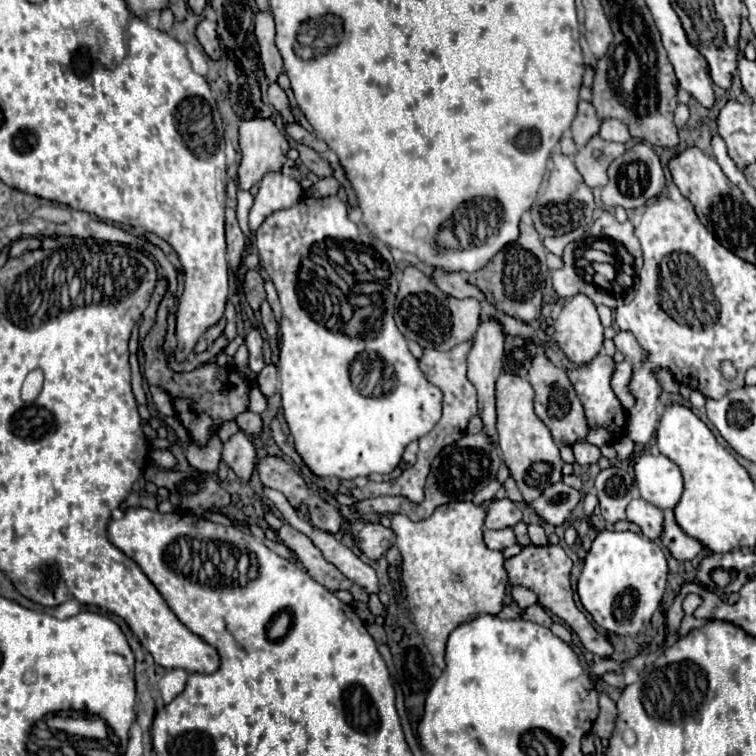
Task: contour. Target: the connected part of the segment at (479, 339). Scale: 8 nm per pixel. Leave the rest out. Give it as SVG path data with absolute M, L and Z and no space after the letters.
M483 320L475 332L475 338L473 338L473 348L467 356L467 366L469 366L469 380L471 384L477 388L479 392L479 416L483 420L483 432L485 436L489 436L489 440L495 442L495 436L497 436L496 430L496 397L495 397L495 380L501 372L501 360L503 360L503 328L499 322L495 320Z

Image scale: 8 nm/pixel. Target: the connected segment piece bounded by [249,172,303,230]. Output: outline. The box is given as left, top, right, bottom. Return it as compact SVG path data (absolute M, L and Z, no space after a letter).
M281 172L265 174L259 184L259 192L255 196L255 204L249 212L251 230L257 230L271 212L291 208L293 204L297 204L301 196L303 196L303 188L299 186L297 180Z

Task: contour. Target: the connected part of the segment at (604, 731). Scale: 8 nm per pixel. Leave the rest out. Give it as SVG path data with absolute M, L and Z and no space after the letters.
M601 692L599 694L599 716L593 724L593 732L599 736L599 738L609 738L613 728L615 728L615 718L617 718L617 708L615 708L615 702L607 696L607 692Z

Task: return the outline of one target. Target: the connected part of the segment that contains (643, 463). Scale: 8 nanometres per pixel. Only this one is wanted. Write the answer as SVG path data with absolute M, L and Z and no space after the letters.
M641 452L635 458L635 482L641 498L657 508L675 508L683 492L681 470L663 454Z

